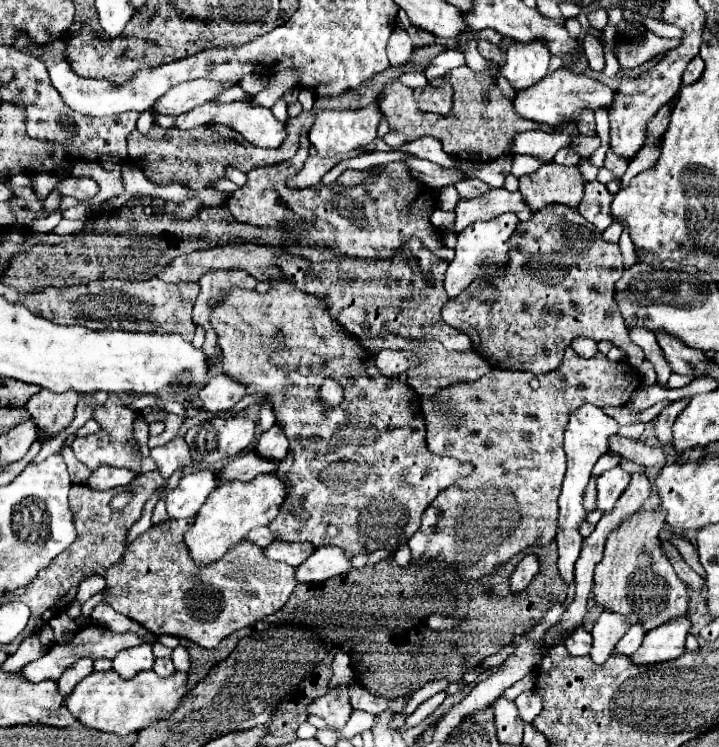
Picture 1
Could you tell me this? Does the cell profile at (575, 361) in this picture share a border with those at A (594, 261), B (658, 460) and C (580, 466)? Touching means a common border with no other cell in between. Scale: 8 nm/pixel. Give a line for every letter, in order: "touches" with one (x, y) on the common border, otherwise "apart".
A: touches (531, 371)
B: apart
C: touches (566, 462)

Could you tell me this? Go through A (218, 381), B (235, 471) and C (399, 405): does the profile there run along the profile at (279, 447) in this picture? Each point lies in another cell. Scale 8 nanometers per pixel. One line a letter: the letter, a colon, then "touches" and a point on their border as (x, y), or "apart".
A: apart
B: touches (264, 457)
C: touches (286, 438)

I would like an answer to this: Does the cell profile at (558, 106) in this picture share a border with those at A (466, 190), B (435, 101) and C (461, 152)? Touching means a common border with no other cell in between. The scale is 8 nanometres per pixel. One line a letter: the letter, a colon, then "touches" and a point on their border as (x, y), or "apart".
A: apart
B: apart
C: touches (533, 120)

